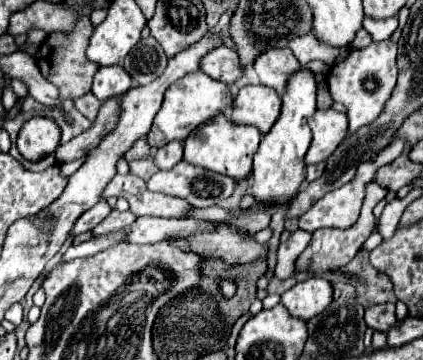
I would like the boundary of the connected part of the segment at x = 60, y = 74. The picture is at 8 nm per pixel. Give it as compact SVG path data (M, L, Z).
M81 16L79 22L75 24L75 30L71 34L49 34L47 40L41 44L35 60L43 72L43 76L55 84L61 92L61 98L79 98L79 96L85 96L89 90L91 90L91 82L93 82L93 76L97 72L97 64L93 64L91 60L87 60L85 56L85 50L89 46L89 38L93 34L93 26L91 26L91 20L89 16Z

